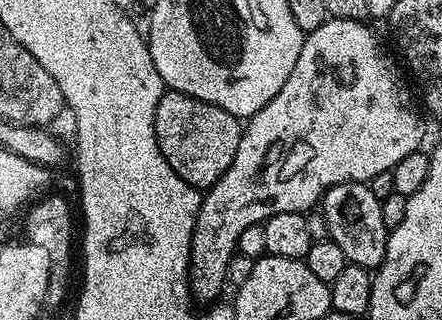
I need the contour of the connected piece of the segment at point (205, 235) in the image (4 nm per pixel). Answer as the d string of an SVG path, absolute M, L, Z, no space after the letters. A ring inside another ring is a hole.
M328 18L321 28L310 31L304 37L301 56L297 56L297 64L281 92L277 92L261 112L246 119L233 164L229 164L225 176L221 176L217 184L205 191L197 212L189 256L189 285L196 303L211 304L218 299L215 297L227 282L229 260L238 251L241 232L245 232L245 228L267 222L281 212L302 214L310 211L314 207L311 205L314 202L316 205L323 193L337 184L369 184L373 176L391 171L397 160L405 160L405 156L424 145L423 118L419 115L416 95L392 51L383 47L382 40L369 27L367 22Z

